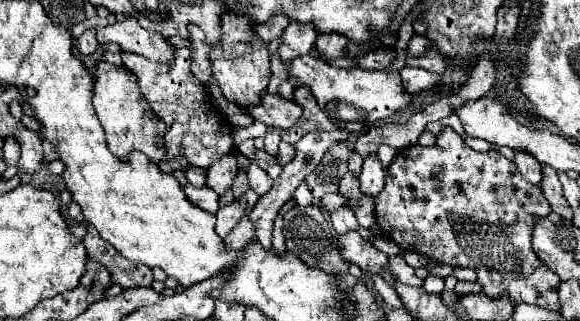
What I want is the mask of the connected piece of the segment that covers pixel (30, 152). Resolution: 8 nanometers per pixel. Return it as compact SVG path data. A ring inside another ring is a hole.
M19 127L17 139L21 143L21 159L19 159L19 169L25 173L35 173L39 169L41 161L41 137L35 131L29 131L27 127Z

